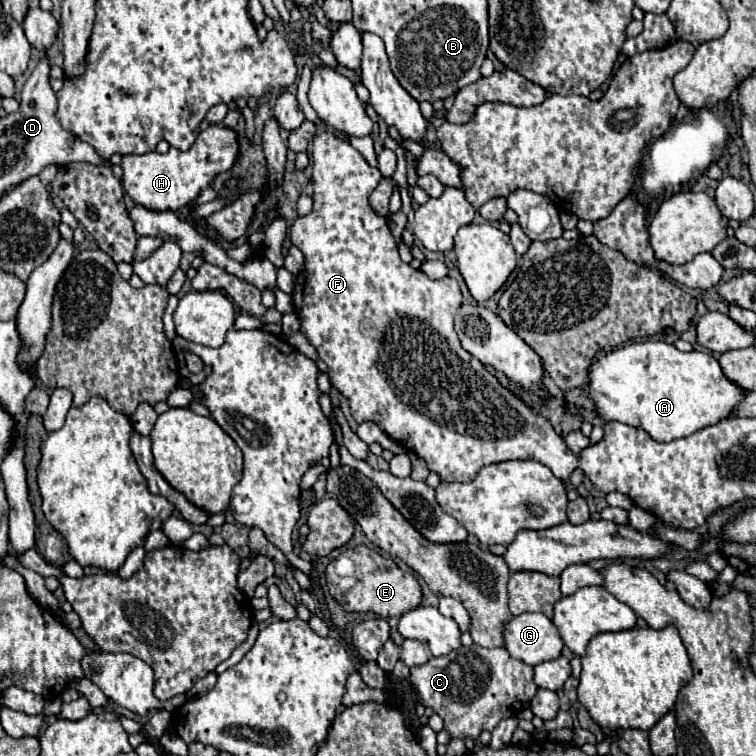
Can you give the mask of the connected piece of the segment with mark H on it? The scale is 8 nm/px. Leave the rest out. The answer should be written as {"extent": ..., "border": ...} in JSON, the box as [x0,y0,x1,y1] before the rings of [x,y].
{"extent":[122,124,238,212],"border":[[[212,124],[198,134],[196,142],[186,152],[170,148],[166,154],[158,154],[158,152],[148,152],[140,156],[126,154],[122,160],[122,168],[124,168],[122,186],[138,206],[158,212],[160,210],[178,212],[186,208],[190,202],[194,202],[200,190],[210,186],[216,174],[230,170],[236,160],[236,154],[238,154],[236,132]]]}

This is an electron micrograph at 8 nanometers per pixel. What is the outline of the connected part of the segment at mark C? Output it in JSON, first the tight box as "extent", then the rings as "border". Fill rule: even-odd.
{"extent":[408,644,538,740],"border":[[[472,644],[448,656],[430,658],[422,666],[412,666],[408,680],[420,702],[430,706],[444,720],[444,730],[452,738],[476,740],[480,732],[492,732],[500,720],[528,708],[530,698],[538,690],[532,676],[532,666],[514,660],[506,648],[482,648]]]}

